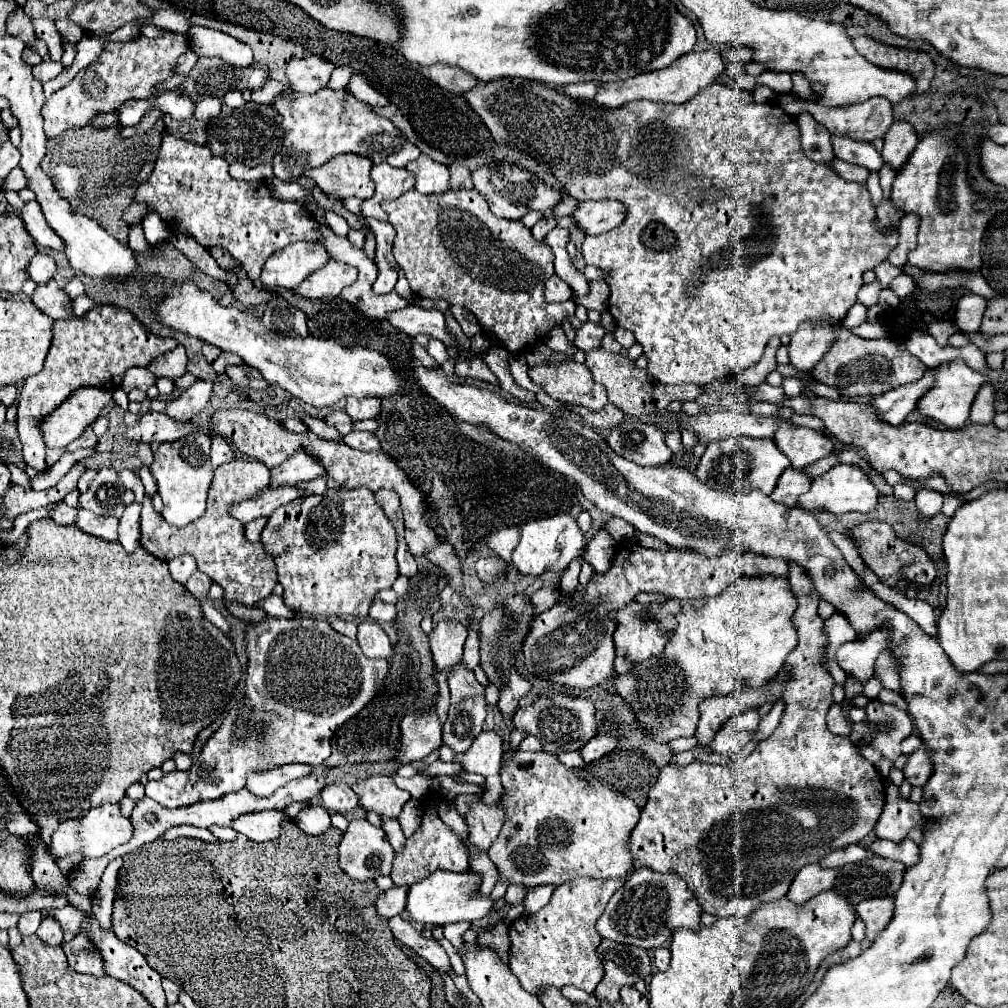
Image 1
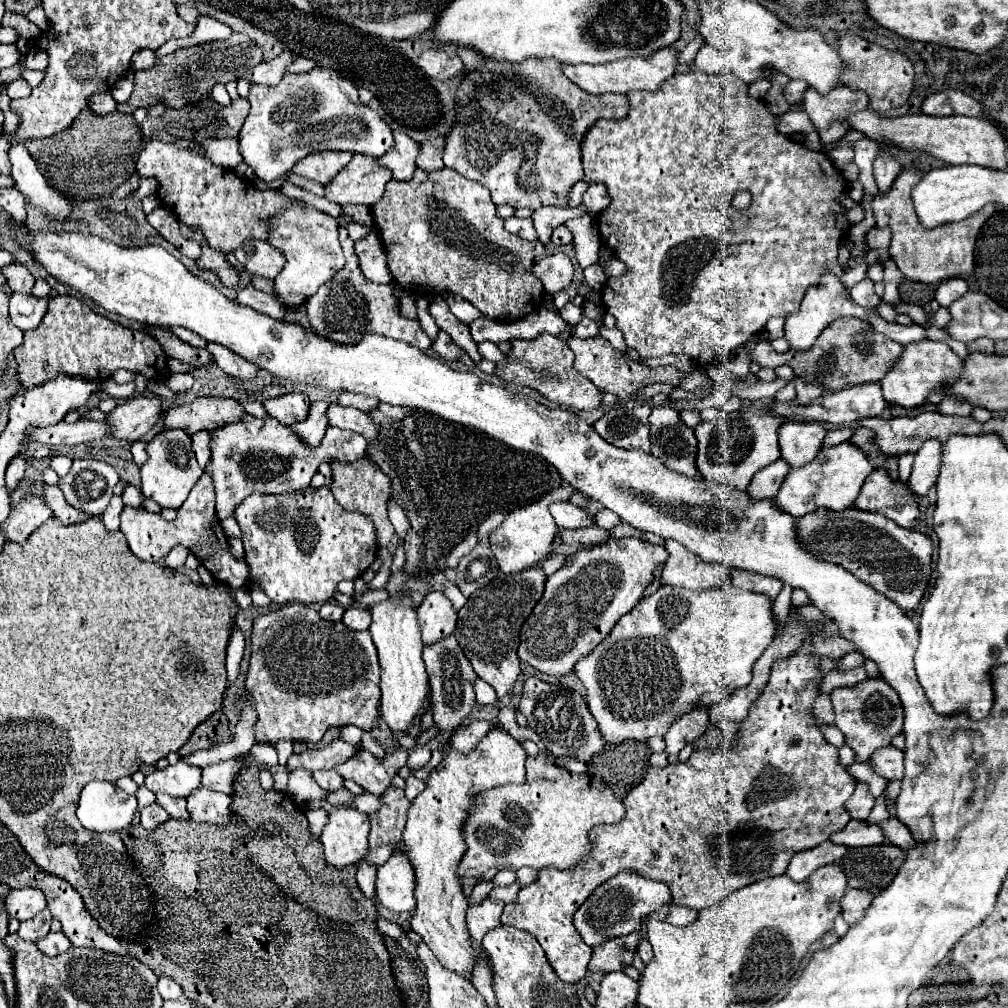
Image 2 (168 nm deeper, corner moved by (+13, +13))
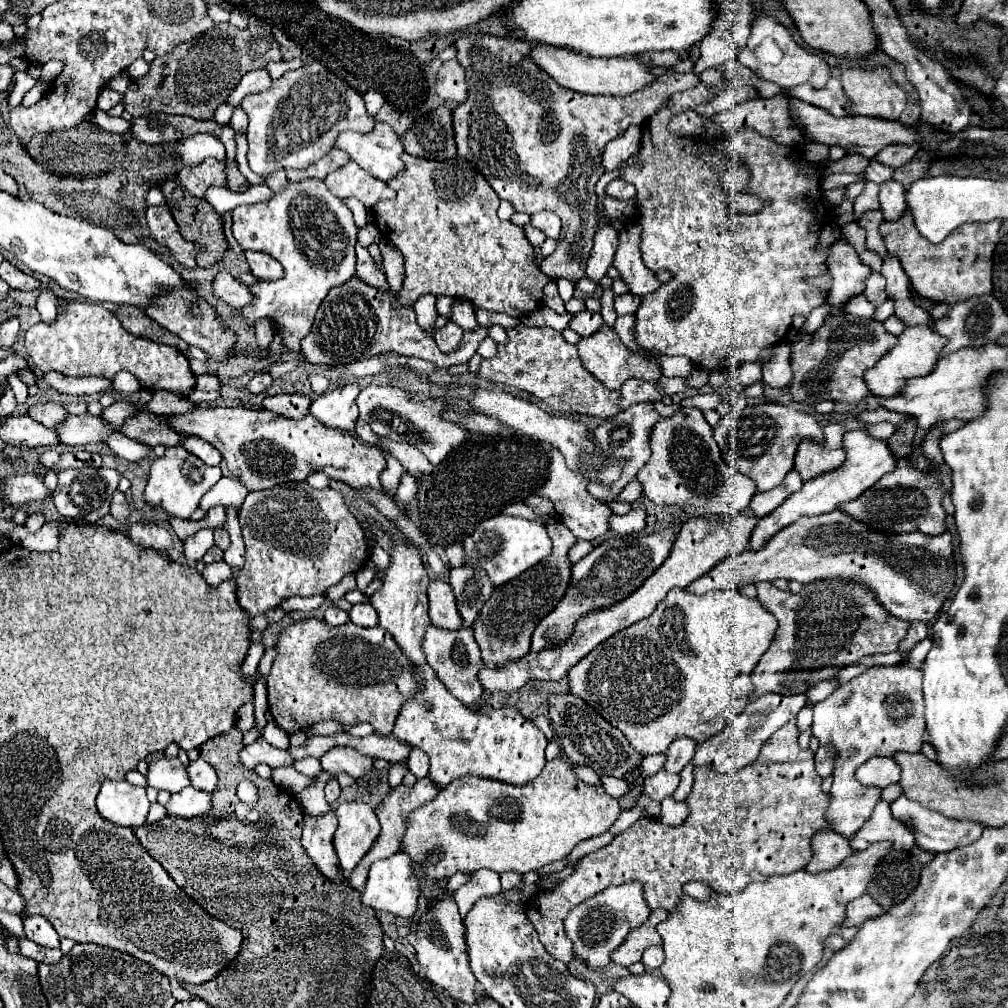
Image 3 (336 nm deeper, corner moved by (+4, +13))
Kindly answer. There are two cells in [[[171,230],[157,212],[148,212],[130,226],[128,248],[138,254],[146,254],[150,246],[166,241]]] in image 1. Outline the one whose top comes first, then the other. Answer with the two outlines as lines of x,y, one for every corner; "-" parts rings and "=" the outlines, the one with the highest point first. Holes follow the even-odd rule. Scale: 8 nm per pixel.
148,212
142,221
142,228
150,246
157,242
166,241
171,232
169,226
157,212
=
144,218
139,219
130,226
129,231
129,241
128,241
128,248
132,250
132,252
136,251
138,254
146,254
148,250
150,250
150,245
147,243
143,228
142,228
142,221

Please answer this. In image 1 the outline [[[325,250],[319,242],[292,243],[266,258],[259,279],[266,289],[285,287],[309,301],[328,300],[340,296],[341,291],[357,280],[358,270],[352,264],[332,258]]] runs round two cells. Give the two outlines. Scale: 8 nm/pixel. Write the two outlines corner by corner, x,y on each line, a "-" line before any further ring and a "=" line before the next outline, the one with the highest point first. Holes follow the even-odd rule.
296,242
266,258
262,266
261,283
266,289
285,287
295,290
313,271
331,258
319,242
=
331,257
297,285
294,293
309,301
328,300
340,296
341,291
353,284
357,277
356,267

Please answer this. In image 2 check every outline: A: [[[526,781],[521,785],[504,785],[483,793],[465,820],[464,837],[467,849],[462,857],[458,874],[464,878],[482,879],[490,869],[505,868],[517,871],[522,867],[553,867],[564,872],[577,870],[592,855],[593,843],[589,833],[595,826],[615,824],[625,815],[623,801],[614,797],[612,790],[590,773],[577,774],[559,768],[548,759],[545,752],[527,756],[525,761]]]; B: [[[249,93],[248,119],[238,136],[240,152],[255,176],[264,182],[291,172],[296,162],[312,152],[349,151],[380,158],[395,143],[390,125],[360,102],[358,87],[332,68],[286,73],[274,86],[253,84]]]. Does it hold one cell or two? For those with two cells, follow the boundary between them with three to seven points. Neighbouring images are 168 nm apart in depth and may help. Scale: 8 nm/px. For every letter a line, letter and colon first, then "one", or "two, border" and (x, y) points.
A: one
B: one

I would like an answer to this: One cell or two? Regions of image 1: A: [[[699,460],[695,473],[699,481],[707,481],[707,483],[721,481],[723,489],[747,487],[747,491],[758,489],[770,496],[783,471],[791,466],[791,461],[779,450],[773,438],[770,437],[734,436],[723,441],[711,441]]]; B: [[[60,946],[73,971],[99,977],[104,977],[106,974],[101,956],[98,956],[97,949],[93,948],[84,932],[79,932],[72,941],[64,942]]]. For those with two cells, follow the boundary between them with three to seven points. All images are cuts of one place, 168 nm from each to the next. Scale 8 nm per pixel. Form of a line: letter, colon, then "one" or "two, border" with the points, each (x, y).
A: one
B: one

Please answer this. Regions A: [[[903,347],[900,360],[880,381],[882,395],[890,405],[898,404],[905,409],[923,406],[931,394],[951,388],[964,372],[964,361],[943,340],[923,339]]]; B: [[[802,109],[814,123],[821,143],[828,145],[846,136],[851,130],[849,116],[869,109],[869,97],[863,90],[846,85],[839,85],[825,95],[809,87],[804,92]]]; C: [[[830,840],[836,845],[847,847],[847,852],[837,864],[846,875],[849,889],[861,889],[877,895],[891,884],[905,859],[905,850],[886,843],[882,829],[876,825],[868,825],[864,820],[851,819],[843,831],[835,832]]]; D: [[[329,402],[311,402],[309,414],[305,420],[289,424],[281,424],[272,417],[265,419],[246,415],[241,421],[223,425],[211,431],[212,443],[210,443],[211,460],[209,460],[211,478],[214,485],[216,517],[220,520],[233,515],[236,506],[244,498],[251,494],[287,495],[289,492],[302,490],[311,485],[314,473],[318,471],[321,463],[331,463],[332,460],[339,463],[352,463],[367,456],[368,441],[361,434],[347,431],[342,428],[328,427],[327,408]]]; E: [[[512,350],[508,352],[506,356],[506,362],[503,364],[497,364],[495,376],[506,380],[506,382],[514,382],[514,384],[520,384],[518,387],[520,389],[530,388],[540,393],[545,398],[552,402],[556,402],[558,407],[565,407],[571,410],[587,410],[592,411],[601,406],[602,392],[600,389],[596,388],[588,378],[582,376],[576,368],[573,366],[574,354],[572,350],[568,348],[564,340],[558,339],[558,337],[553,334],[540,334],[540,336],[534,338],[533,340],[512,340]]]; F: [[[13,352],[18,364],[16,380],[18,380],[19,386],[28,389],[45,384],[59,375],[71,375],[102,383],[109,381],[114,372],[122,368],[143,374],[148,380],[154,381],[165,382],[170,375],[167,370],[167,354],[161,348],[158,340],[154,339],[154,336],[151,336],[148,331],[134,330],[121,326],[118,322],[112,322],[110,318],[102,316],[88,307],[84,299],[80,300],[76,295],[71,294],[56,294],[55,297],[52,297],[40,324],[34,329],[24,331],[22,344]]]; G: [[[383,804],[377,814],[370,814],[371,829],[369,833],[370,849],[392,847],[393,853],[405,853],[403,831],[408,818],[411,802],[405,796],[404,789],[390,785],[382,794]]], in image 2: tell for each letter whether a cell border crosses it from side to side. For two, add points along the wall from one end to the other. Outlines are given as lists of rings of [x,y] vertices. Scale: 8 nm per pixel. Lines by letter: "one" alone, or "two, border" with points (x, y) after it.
A: one
B: one
C: two, border (885, 843), (866, 845), (847, 847)
D: two, border (329, 427), (316, 445), (305, 444), (288, 428)
E: one
F: one
G: one

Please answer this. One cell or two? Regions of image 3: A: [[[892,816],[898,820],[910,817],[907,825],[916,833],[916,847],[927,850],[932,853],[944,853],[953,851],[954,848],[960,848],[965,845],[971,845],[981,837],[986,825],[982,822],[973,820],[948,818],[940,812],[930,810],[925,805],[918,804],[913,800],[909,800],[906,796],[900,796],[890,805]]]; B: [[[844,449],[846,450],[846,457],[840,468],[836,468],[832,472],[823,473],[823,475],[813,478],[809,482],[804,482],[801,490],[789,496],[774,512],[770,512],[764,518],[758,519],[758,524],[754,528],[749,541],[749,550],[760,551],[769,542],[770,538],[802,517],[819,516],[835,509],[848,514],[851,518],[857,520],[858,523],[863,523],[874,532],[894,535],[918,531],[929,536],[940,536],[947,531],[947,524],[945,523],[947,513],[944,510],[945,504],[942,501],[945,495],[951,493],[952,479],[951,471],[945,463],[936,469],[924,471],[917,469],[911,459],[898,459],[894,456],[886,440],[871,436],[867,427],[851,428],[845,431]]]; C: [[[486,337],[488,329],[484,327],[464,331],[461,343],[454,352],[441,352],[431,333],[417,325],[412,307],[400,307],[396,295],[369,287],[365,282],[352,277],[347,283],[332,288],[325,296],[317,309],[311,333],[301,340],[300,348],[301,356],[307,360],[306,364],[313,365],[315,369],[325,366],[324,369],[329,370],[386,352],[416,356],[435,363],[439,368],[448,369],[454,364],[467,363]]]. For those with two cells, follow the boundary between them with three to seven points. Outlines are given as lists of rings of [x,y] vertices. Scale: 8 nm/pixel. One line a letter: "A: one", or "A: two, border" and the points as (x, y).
A: one
B: two, border (898, 459), (896, 467), (892, 471), (885, 473), (856, 498), (842, 503), (838, 508)
C: one

